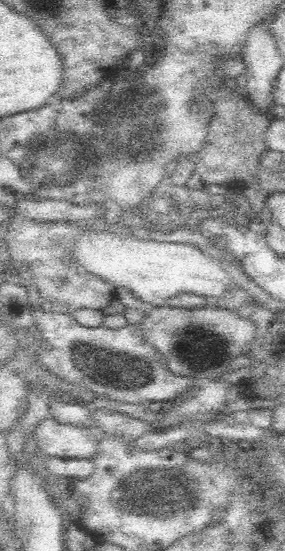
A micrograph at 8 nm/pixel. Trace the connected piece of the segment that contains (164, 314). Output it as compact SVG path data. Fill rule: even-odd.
M211 303L201 309L181 307L153 307L141 319L143 337L167 359L167 367L175 375L211 377L229 373L231 361L239 357L247 345L255 339L255 325L251 319L239 317L237 311L229 311L227 305ZM217 305L217 307L211 307Z

